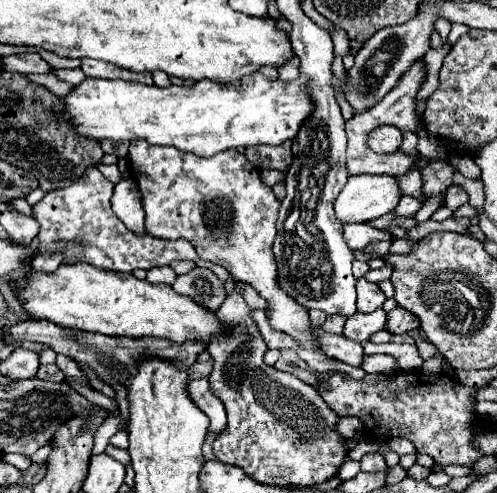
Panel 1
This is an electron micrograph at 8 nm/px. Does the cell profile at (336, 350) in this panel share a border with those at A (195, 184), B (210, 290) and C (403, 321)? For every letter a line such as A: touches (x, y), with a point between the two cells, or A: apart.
A: touches (314, 341)
B: apart
C: apart

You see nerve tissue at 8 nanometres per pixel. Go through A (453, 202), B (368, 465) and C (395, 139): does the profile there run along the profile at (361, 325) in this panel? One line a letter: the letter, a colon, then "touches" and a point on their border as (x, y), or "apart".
A: apart
B: apart
C: apart

